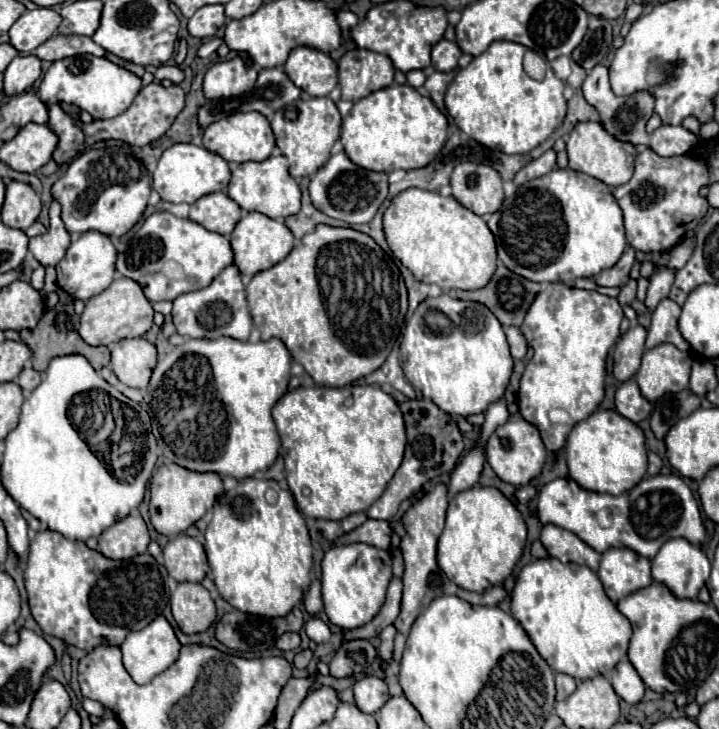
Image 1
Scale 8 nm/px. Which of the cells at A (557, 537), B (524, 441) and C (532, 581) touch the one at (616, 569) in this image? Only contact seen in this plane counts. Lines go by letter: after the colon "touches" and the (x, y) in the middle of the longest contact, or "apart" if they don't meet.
A: touches (598, 561)
B: apart
C: touches (604, 589)

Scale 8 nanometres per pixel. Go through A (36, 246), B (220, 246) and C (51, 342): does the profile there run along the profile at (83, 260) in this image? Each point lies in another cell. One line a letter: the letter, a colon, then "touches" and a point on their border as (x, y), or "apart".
A: touches (65, 252)
B: touches (116, 257)
C: touches (69, 294)

